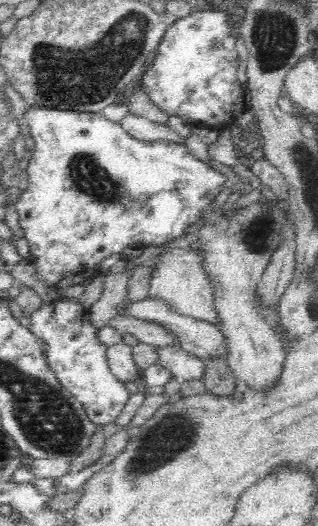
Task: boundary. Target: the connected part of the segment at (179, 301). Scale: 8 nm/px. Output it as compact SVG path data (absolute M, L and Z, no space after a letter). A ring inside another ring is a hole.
M172 248L164 254L154 257L156 270L152 274L153 282L148 292L148 299L160 299L174 311L196 320L204 320L218 326L222 319L214 307L217 296L217 286L210 279L208 271L204 269L206 257L200 251L190 248Z

